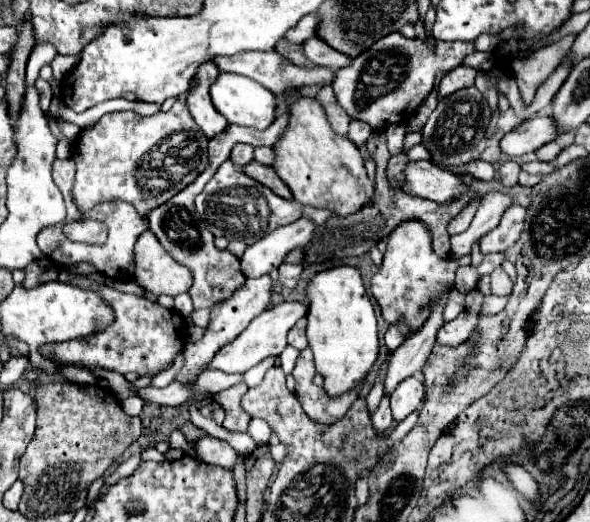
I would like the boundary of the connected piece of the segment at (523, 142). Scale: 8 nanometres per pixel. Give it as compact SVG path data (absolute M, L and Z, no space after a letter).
M535 116L525 120L517 130L505 134L501 140L501 152L509 156L523 156L539 150L547 142L553 142L559 134L561 132L551 116Z

